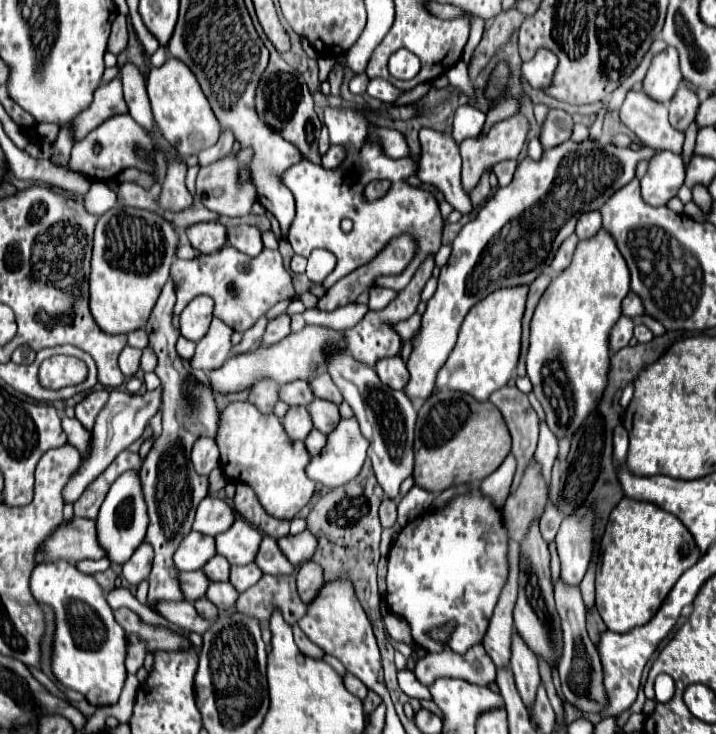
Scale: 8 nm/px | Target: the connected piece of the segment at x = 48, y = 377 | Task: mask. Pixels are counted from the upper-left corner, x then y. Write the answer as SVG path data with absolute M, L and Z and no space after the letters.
M53 356L41 364L39 382L43 388L61 390L65 386L75 386L87 378L87 366L71 356Z

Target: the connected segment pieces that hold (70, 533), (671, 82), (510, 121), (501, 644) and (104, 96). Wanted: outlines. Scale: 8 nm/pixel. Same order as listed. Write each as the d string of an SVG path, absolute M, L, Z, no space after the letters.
M73 518L69 526L61 526L61 530L57 530L57 538L49 538L49 546L45 546L45 554L41 554L41 562L69 560L75 564L85 558L99 560L105 556L107 552L97 538L97 522L89 518Z
M673 48L663 50L661 54L657 54L647 70L647 76L643 80L643 92L661 104L667 104L675 90L679 88L683 74L679 70L679 58L677 52Z
M517 114L513 118L507 118L507 120L501 120L501 122L493 124L485 138L467 138L467 140L463 140L459 148L461 148L461 156L463 156L461 180L463 180L465 190L473 190L477 186L479 176L483 174L483 170L487 170L487 168L491 168L491 166L495 166L497 162L503 162L503 160L517 160L521 150L523 150L525 138L527 138L527 130L529 130L527 118Z
M509 542L509 582L501 592L497 602L497 610L489 622L489 630L485 634L485 650L493 658L499 670L509 668L511 660L511 640L513 640L513 606L517 602L517 578L519 578L519 560L521 560L521 544Z
M117 76L109 84L103 84L101 88L97 88L97 94L95 94L91 106L87 110L83 110L71 122L71 126L75 126L75 140L85 138L93 128L103 124L107 118L111 118L115 114L127 114L127 112L129 112L129 108L123 98L123 82Z

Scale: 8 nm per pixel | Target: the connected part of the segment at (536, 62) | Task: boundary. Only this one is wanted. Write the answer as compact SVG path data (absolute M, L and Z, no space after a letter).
M539 48L537 54L529 60L529 84L535 90L547 90L553 84L557 64L559 60L551 50Z

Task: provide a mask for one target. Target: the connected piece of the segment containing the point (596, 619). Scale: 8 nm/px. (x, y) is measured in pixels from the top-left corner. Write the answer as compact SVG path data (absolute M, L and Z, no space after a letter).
M593 610L593 612L587 612L587 626L589 626L589 636L593 638L593 644L597 646L597 638L601 638L601 632L607 632L607 626L603 624L601 616Z

